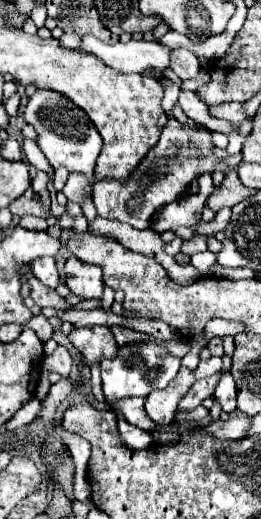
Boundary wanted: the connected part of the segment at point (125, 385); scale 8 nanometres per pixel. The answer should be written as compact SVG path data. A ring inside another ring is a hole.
M139 341L129 343L117 349L115 359L101 361L101 379L103 393L109 401L125 399L125 397L147 397L155 389L165 389L177 375L181 367L181 359L171 355L161 341Z

